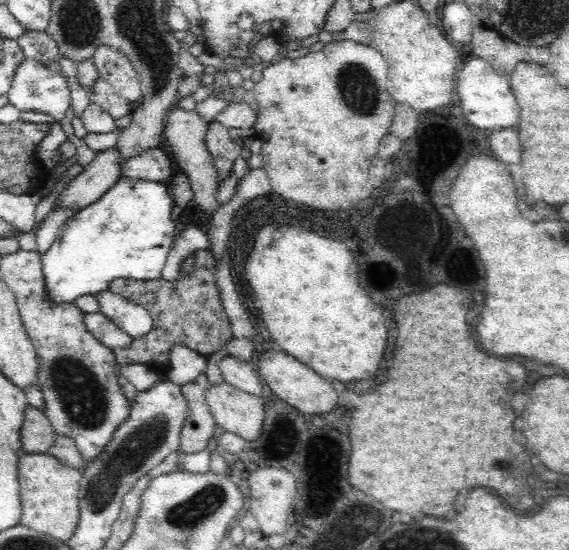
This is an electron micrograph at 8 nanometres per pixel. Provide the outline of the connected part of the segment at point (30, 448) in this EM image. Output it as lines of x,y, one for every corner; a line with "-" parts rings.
28,405
21,430
21,448
24,453
50,453
57,432
42,410

